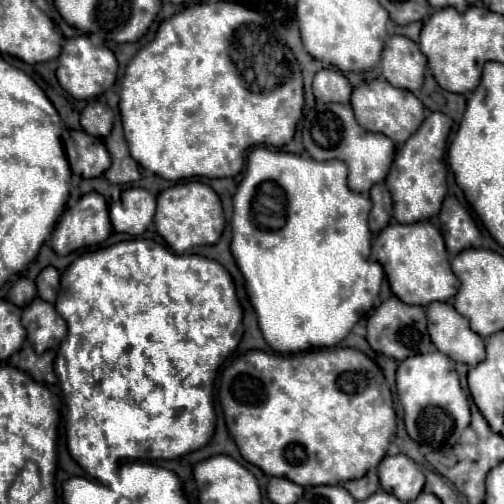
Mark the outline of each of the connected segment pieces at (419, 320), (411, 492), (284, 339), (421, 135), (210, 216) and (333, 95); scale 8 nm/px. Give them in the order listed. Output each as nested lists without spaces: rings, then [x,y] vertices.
[[[395,296],[381,302],[381,306],[367,320],[367,342],[371,344],[371,348],[375,352],[381,352],[381,354],[395,358],[399,362],[413,356],[413,354],[425,354],[425,352],[435,350],[435,346],[433,346],[433,342],[429,340],[429,334],[427,334],[425,310],[421,306],[405,304]]]
[[[405,454],[385,456],[379,464],[381,488],[401,502],[411,502],[423,490],[425,476],[417,462]]]
[[[255,148],[247,160],[247,174],[233,196],[231,252],[257,312],[267,344],[281,354],[339,344],[363,314],[373,308],[383,282],[383,268],[369,262],[371,232],[367,214],[371,200],[347,186],[347,166],[341,160],[317,162],[289,152]]]
[[[433,112],[425,118],[417,134],[413,134],[397,152],[391,172],[385,180],[391,196],[393,196],[393,218],[397,222],[421,222],[429,220],[441,210],[441,202],[445,198],[447,186],[447,166],[445,166],[445,146],[451,130],[451,118],[443,112]]]
[[[199,180],[179,182],[175,188],[169,188],[159,194],[155,226],[163,240],[169,244],[169,248],[173,248],[173,252],[177,254],[183,254],[195,246],[215,244],[225,228],[221,200],[211,186]]]
[[[319,70],[313,78],[313,94],[319,102],[339,102],[349,104],[353,86],[343,72],[337,70]]]

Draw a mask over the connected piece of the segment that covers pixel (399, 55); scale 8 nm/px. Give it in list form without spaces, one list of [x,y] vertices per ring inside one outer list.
[[[391,36],[383,48],[381,72],[397,88],[417,92],[423,84],[427,58],[419,46],[405,36]]]

